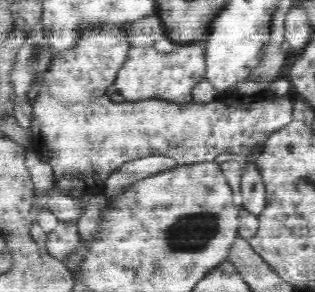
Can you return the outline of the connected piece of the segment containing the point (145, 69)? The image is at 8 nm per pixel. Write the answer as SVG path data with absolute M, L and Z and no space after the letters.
M208 38L205 41L191 42L187 44L178 44L171 52L161 52L160 49L155 48L154 46L148 47L133 47L129 49L128 59L125 61L123 68L118 72L116 76L115 88L118 89L118 93L123 96L125 101L129 101L130 103L139 103L141 101L148 100L161 100L166 103L171 103L175 107L192 107L194 103L194 96L192 92L195 90L196 86L206 78L206 56L208 54Z

